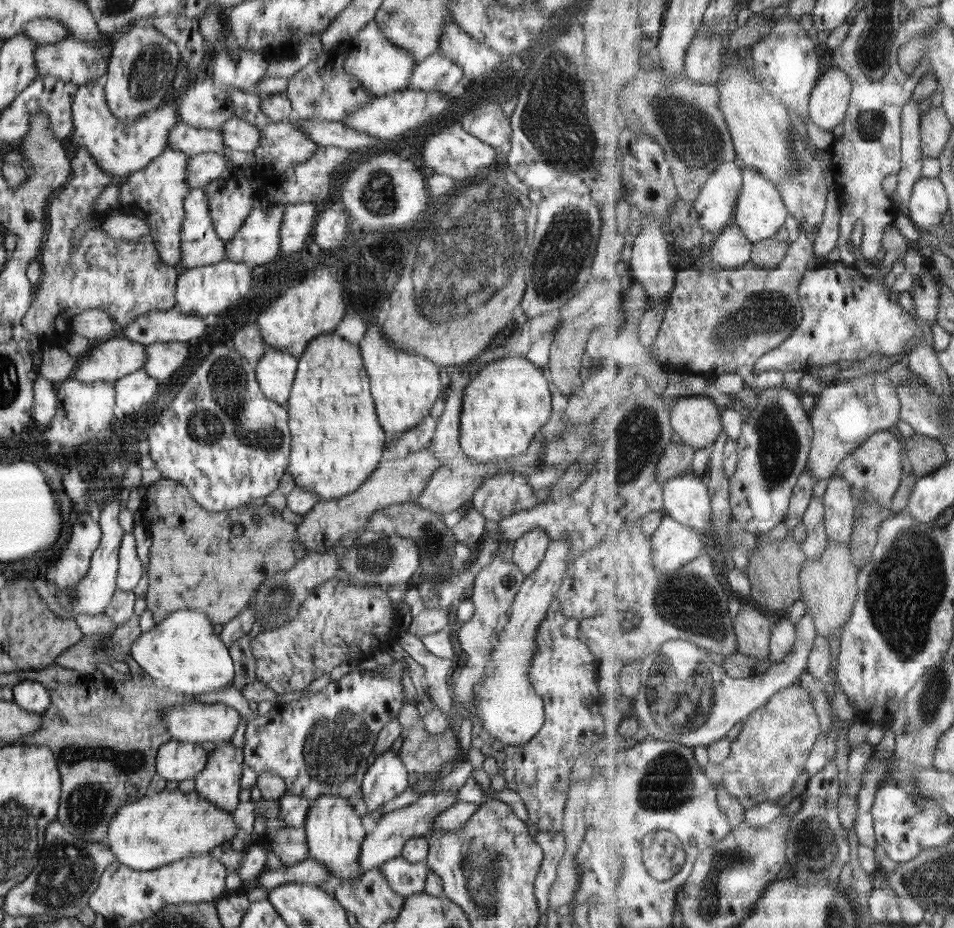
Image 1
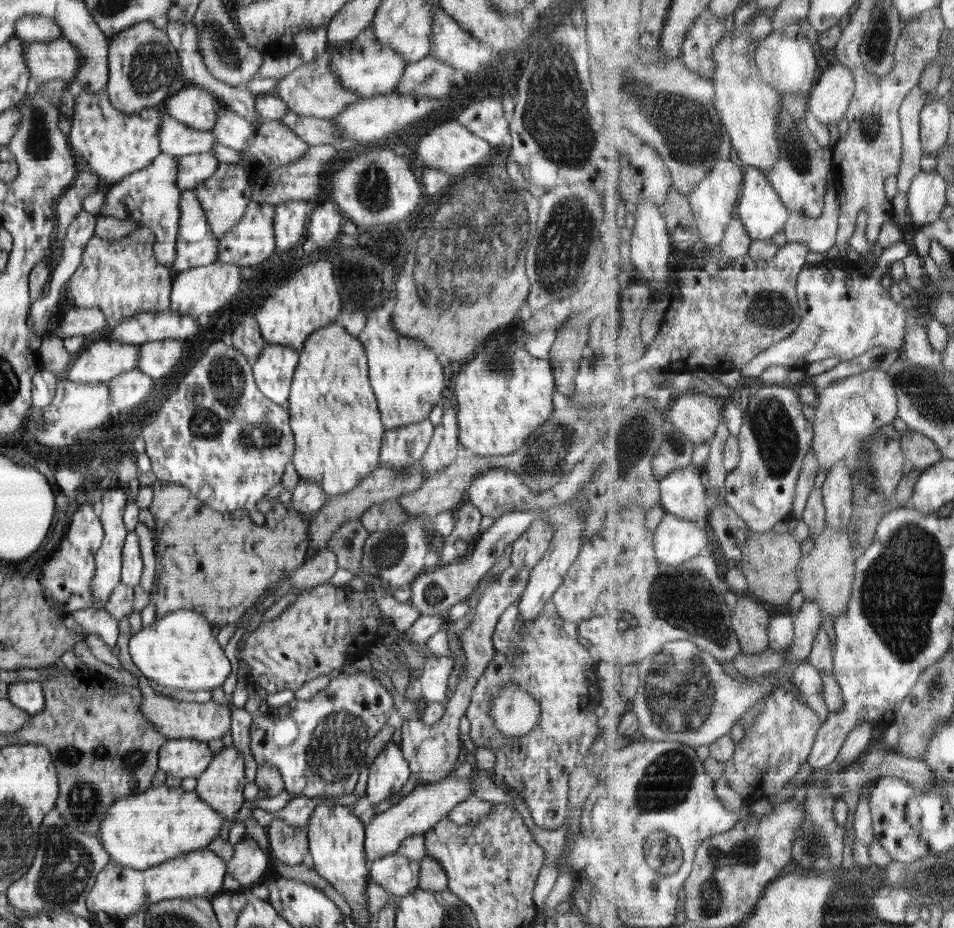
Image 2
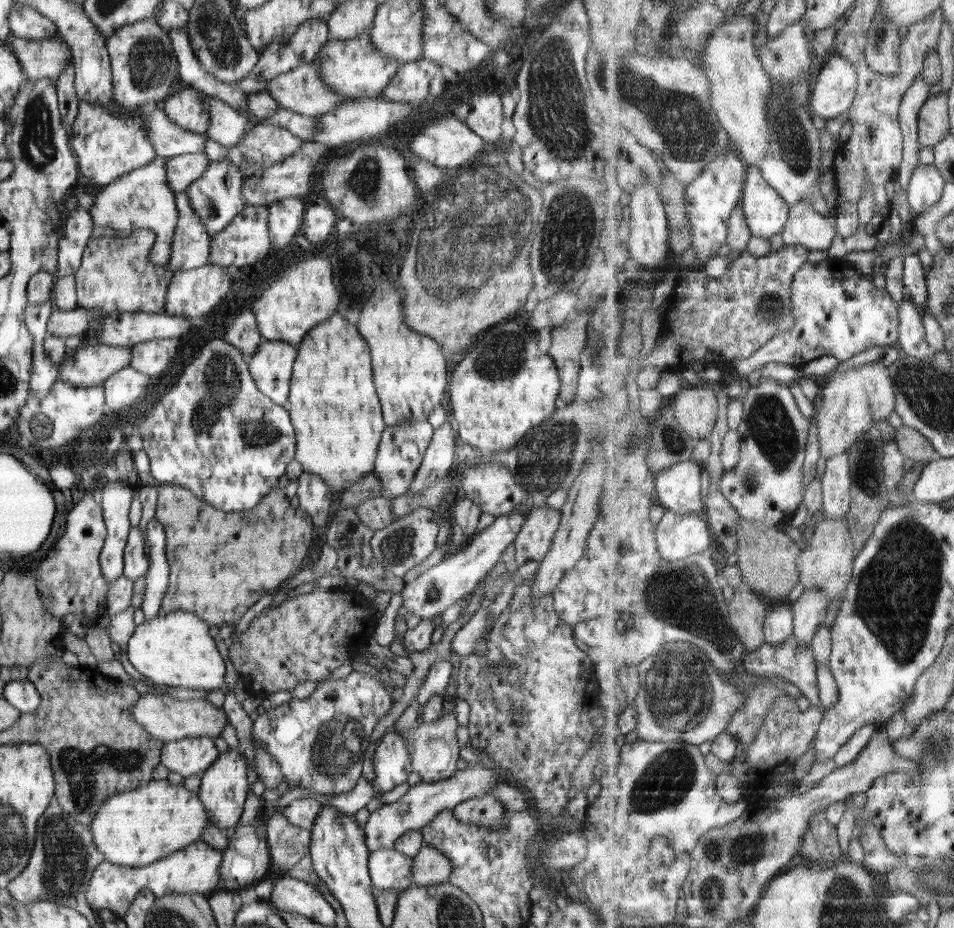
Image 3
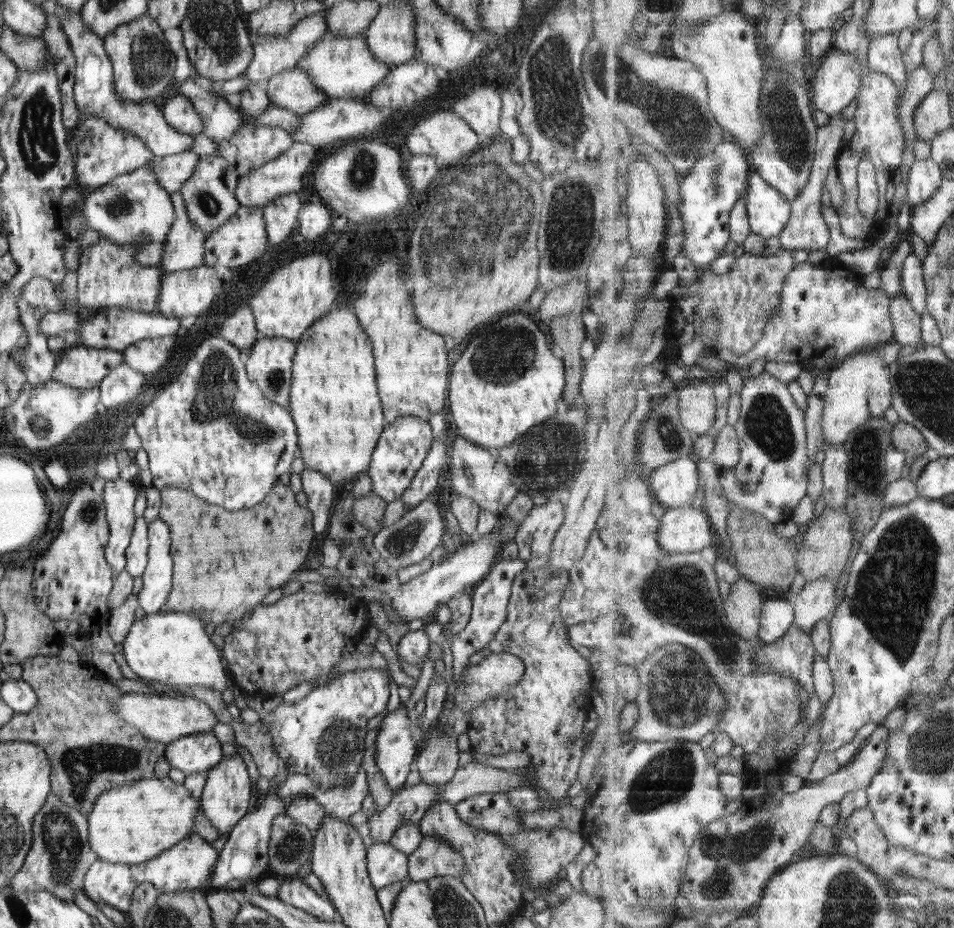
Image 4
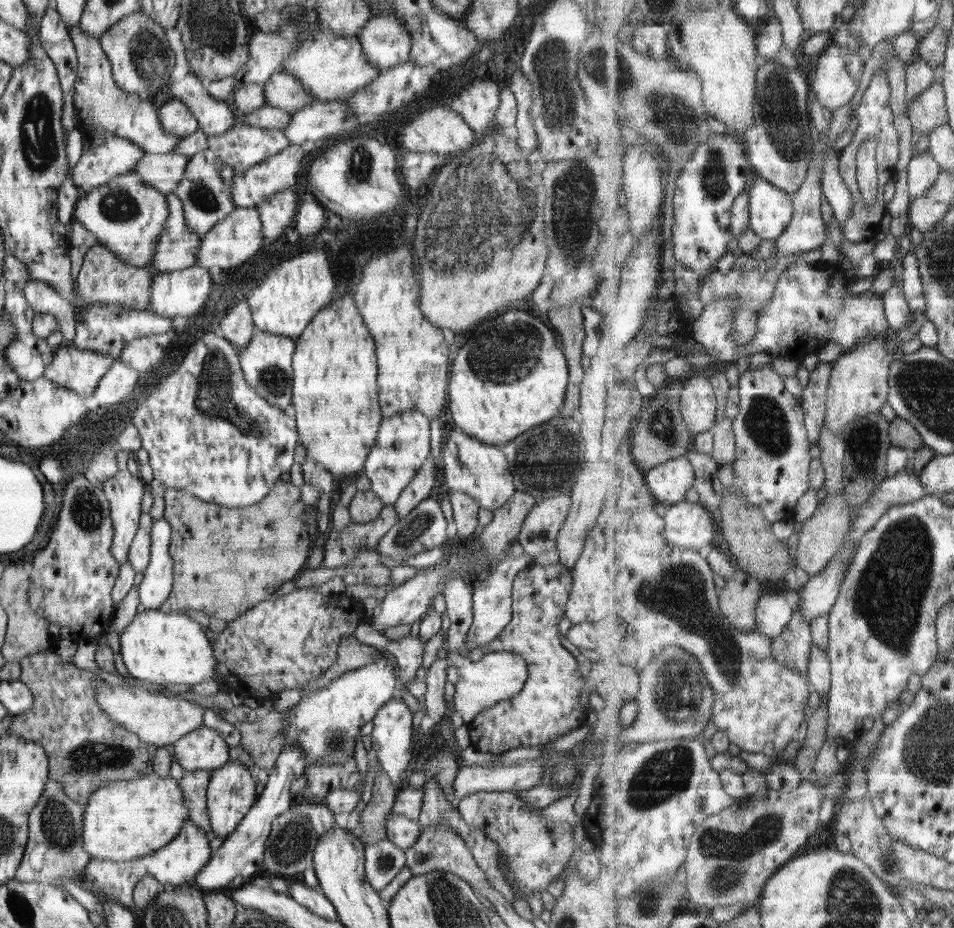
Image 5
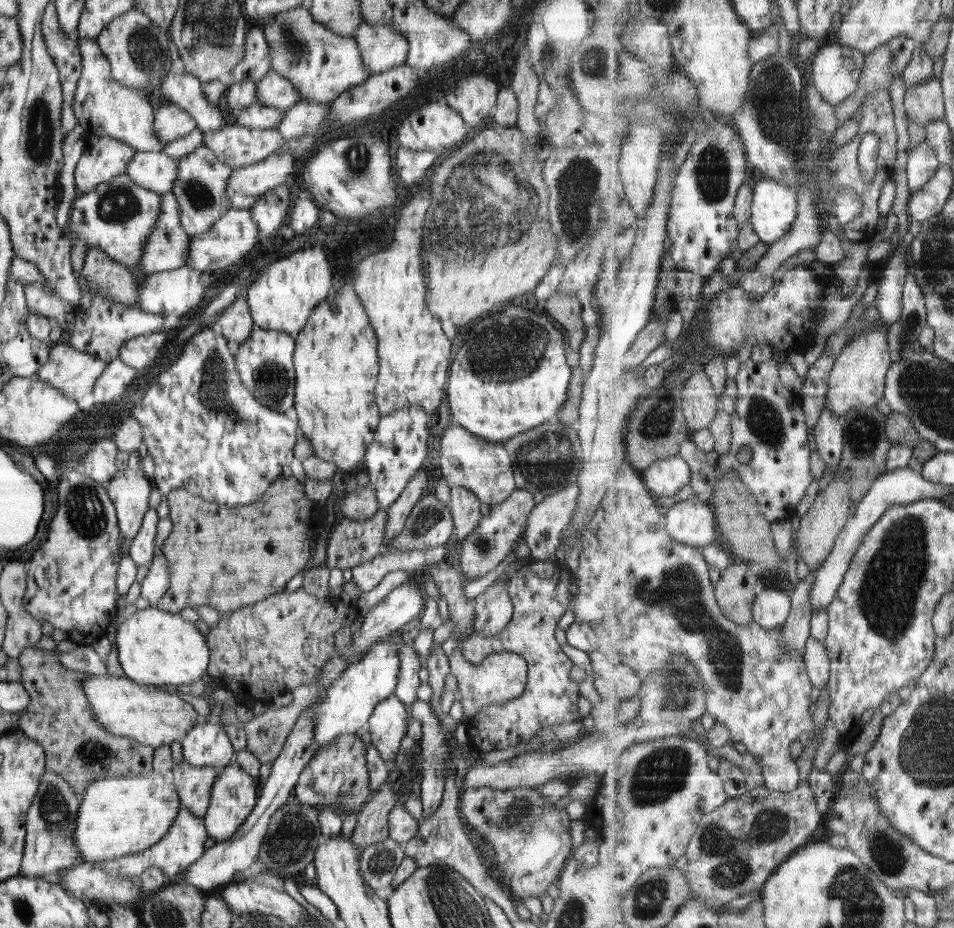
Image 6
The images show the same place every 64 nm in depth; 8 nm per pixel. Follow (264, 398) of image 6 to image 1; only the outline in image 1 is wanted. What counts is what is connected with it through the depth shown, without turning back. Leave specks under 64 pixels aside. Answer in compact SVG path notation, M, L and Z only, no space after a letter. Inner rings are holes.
M267 347L255 364L256 382L266 398L286 406L299 359L292 353Z

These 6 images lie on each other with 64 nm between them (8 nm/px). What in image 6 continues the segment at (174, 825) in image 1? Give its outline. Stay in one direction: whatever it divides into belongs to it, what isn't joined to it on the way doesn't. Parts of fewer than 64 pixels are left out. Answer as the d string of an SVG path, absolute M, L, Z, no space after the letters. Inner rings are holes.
M160 772L116 777L106 775L88 783L78 807L74 842L87 860L107 863L122 856L139 853L155 845L172 825L181 801L173 783L166 783Z

